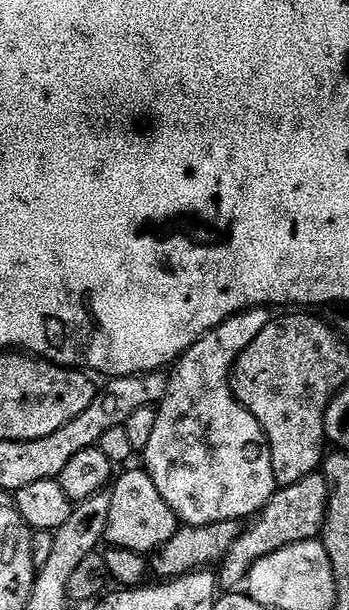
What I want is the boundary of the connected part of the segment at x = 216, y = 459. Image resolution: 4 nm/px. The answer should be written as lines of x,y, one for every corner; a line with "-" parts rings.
264,308
233,314
197,340
171,371
168,391
156,410
154,433
142,452
142,466
183,525
216,528
224,524
220,522
251,519
278,489
266,436
258,420
237,402
230,385
238,356
268,327
268,314

